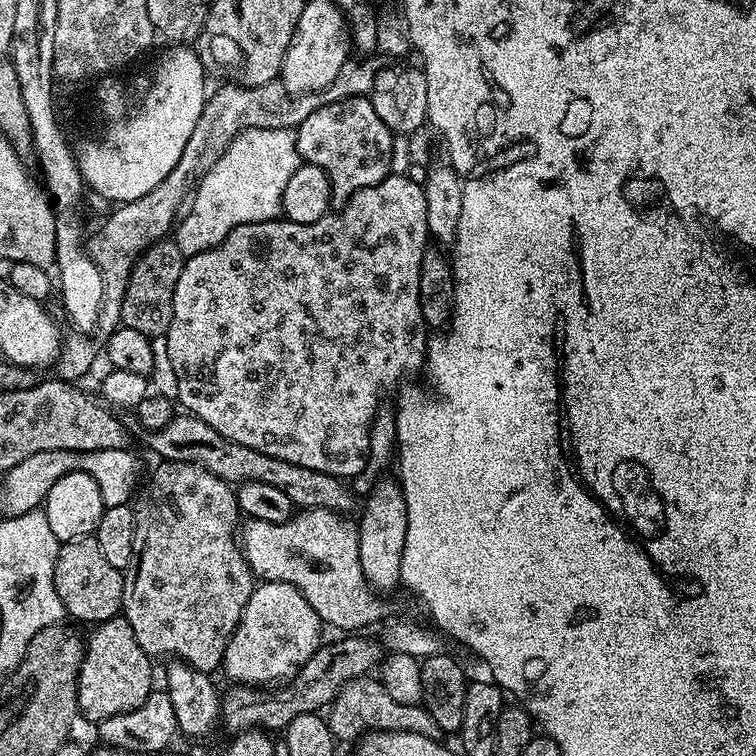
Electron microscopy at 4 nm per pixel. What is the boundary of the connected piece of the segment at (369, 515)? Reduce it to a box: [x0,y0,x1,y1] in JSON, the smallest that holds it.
[358,478,406,590]

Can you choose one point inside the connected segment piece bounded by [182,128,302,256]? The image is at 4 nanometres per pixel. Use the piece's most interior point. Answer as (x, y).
(245, 185)

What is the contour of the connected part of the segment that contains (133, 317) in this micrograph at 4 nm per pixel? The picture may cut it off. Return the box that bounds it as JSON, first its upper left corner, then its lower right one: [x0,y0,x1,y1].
[120,238,185,338]

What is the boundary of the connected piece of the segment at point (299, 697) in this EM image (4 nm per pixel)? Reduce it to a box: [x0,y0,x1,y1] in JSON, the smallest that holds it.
[222,634,382,734]

